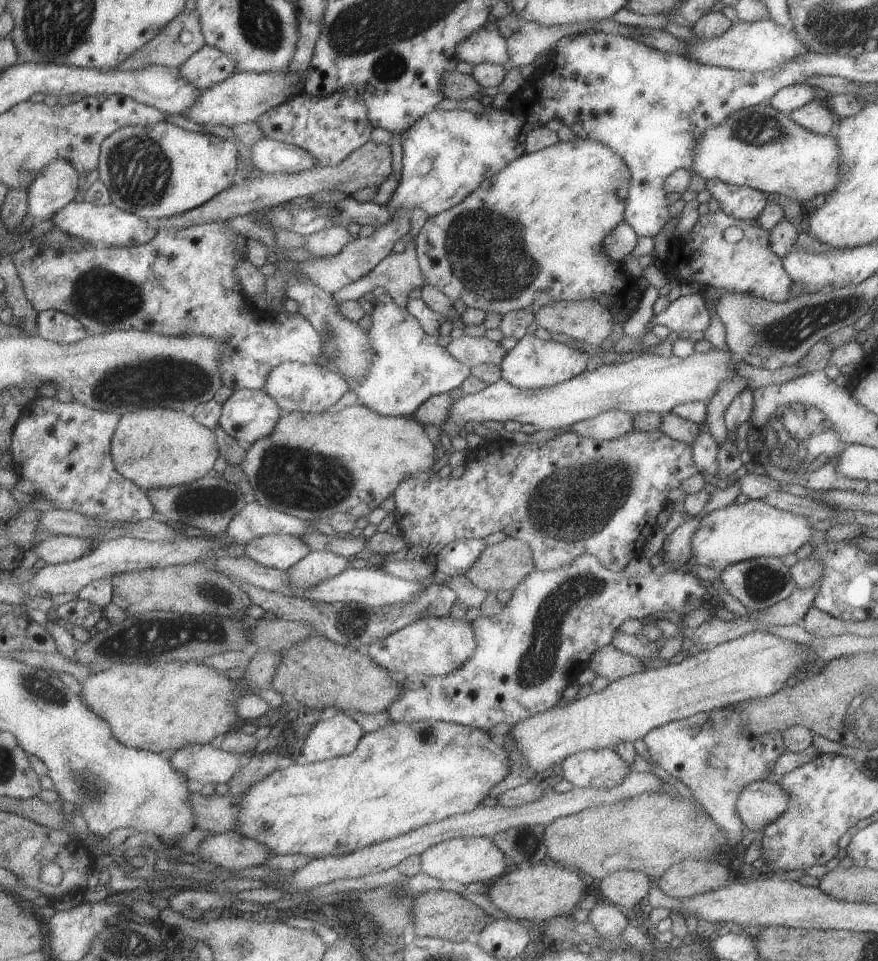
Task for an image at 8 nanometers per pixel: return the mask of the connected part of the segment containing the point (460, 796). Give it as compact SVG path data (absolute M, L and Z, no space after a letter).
M395 720L389 721L384 727L367 734L355 752L339 758L333 758L317 763L307 763L298 761L284 770L277 770L271 776L267 776L265 780L257 782L255 786L251 786L243 795L241 802L241 814L239 814L239 828L237 833L253 838L261 844L265 844L275 856L284 854L303 854L305 856L341 856L341 854L349 855L349 852L355 853L363 848L367 848L376 843L381 843L400 835L415 831L423 826L441 822L451 816L462 813L469 813L476 810L483 798L489 797L491 788L497 786L499 782L505 780L505 777L511 775L515 770L515 764L509 759L508 746L503 746L500 738L493 738L487 731L477 728L454 724L453 722L445 722L445 720L423 720L413 723L399 723Z

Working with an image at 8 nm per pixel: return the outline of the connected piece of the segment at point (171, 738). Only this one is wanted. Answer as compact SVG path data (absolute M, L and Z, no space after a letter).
M257 649L253 653L252 663L247 668L247 671L243 675L242 679L229 678L225 676L223 672L219 672L219 670L215 670L215 668L207 666L203 662L182 662L182 661L174 661L171 663L142 663L142 664L115 664L112 665L111 668L105 670L103 672L99 672L97 674L89 674L86 680L83 680L81 684L78 685L78 692L83 696L83 702L95 712L95 714L99 714L101 718L105 718L109 724L111 724L111 728L113 728L113 734L115 734L115 738L121 742L121 744L125 744L129 746L129 748L141 748L150 752L157 752L161 754L161 752L165 752L165 750L175 750L176 752L184 747L190 745L205 745L208 743L215 743L215 740L221 738L221 736L226 735L230 731L232 731L235 726L235 722L241 719L241 714L239 714L239 710L237 710L237 706L235 706L235 702L239 700L239 698L243 698L243 696L255 696L261 691L269 690L273 685L275 677L277 675L277 668L284 662L282 651L273 651L272 649Z

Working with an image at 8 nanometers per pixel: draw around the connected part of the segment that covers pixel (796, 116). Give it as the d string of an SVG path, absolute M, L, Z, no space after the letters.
M822 96L793 110L788 118L798 126L817 135L829 135L836 127L836 117L827 108Z

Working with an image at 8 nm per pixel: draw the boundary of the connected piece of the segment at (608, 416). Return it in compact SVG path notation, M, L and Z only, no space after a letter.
M617 410L603 412L601 415L572 425L570 429L579 435L605 441L614 440L633 430L635 430L633 416Z

